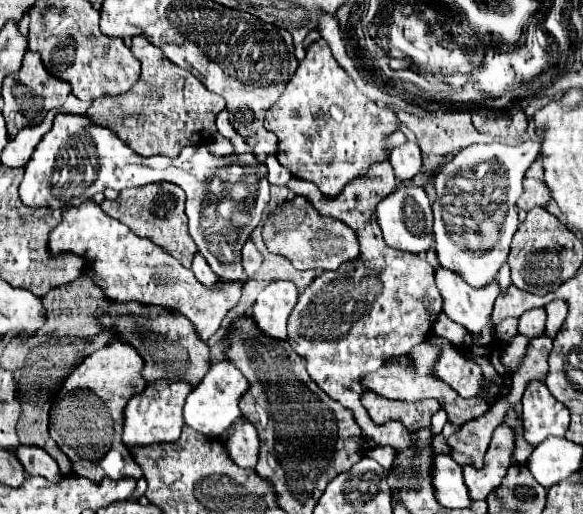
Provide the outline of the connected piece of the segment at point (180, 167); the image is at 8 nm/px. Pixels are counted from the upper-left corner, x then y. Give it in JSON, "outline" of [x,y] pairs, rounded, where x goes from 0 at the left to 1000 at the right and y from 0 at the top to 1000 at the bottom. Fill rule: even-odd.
{"outline":[[[99,222],[93,230],[89,253],[72,265],[69,280],[62,284],[51,315],[45,319],[45,339],[34,358],[34,389],[45,401],[72,401],[72,354],[103,354],[103,362],[120,362],[120,377],[141,377],[141,385],[158,385],[165,374],[178,366],[213,370],[213,366],[237,366],[244,358],[285,350],[309,358],[319,370],[319,381],[350,377],[343,354],[364,346],[367,327],[388,319],[439,319],[439,304],[429,296],[422,300],[391,300],[391,304],[367,304],[353,280],[322,280],[302,307],[285,304],[237,304],[216,276],[209,276],[199,257],[182,245],[161,241],[151,226],[134,222]],[[326,346],[340,354],[329,358]]]}

